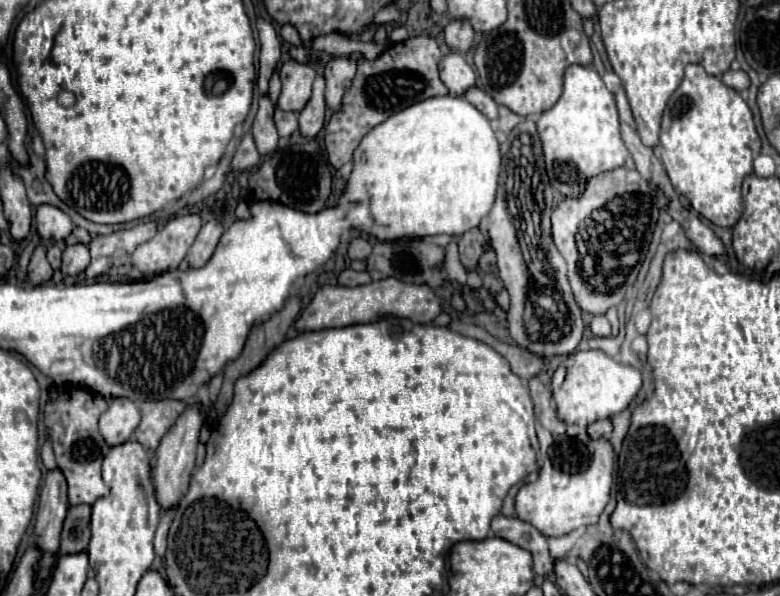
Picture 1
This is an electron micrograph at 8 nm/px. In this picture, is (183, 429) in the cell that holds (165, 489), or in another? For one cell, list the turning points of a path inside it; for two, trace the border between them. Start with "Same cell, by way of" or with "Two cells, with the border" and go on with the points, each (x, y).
Same cell, by way of (161, 485)

